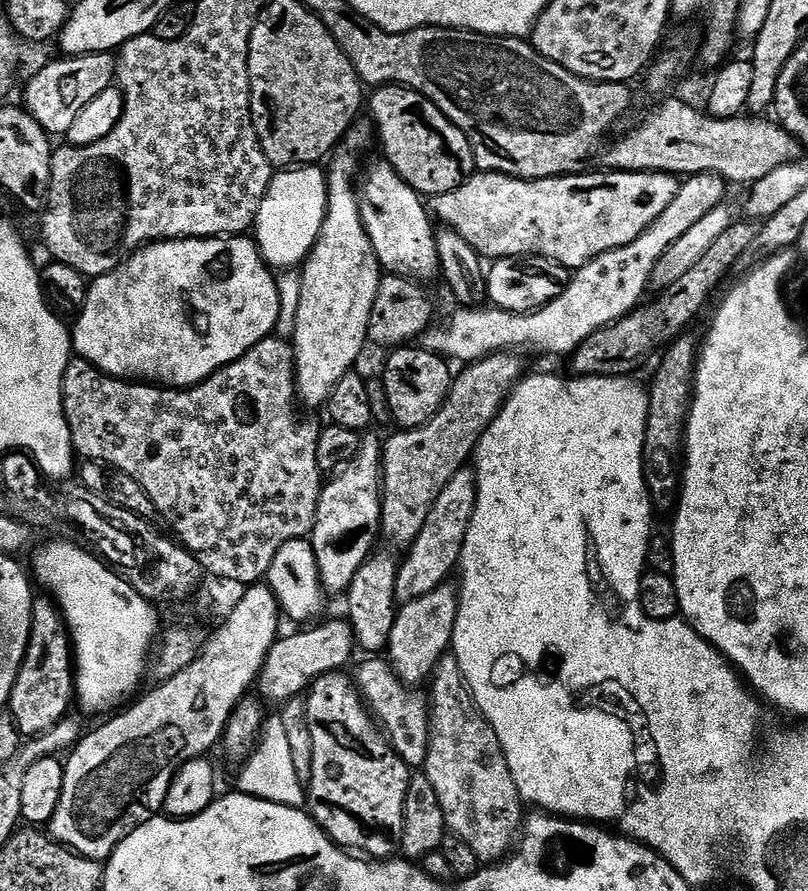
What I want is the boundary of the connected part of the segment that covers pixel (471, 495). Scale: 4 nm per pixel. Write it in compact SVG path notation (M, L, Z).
M462 470L438 494L418 538L407 549L408 557L399 561L396 570L395 599L400 602L417 600L439 587L448 574L459 565L460 551L468 533L468 523L476 509L476 483L471 471Z

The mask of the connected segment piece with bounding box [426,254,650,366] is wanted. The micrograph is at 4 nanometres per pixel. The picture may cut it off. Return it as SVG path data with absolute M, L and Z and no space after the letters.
M602 254L596 256L590 263L586 263L573 273L574 278L569 279L558 298L552 300L544 308L536 312L503 312L498 307L487 306L488 308L464 308L461 312L456 312L452 316L452 321L445 328L429 331L426 336L427 347L431 351L447 358L449 361L461 360L461 365L467 366L478 360L497 352L512 352L520 350L518 348L534 348L542 350L548 354L571 355L580 345L584 344L594 333L621 320L635 308L644 292L649 287L650 282L644 276L632 276L632 284L624 288L616 276L608 276L608 256Z

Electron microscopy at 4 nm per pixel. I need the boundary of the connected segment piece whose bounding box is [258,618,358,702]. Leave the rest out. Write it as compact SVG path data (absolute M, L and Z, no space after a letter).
M347 619L328 620L325 624L320 624L317 628L312 628L309 632L296 632L293 636L277 639L272 648L268 651L268 657L264 659L264 666L260 669L258 677L258 689L268 700L280 700L287 702L297 699L311 685L312 681L320 676L325 676L328 672L338 672L347 669L348 659L352 656L352 651L357 651L356 637Z

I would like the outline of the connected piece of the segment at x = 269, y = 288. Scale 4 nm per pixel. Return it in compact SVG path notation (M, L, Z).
M244 234L211 240L158 240L154 244L145 244L144 247L136 249L113 272L95 277L89 283L82 310L74 320L76 329L73 327L70 332L75 355L94 365L104 375L114 376L118 380L155 382L173 390L192 388L196 384L201 384L207 376L212 376L218 369L241 360L258 342L269 339L275 333L272 331L280 320L280 292L276 289L276 280L271 275L275 276L264 263L255 239Z

